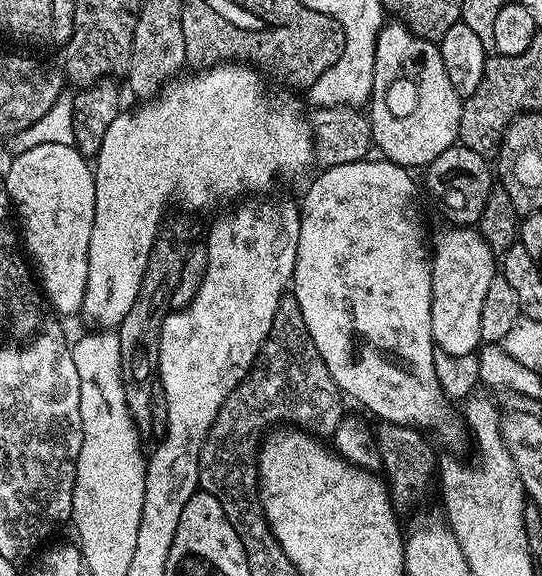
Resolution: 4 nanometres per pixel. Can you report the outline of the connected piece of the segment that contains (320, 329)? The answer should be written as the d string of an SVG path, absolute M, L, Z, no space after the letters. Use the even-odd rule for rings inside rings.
M367 157L360 161L352 161L348 165L332 165L331 167L319 170L318 176L310 183L310 188L306 191L306 196L300 199L300 210L298 216L300 217L300 241L298 242L298 248L296 249L296 265L294 266L294 278L292 280L292 294L294 300L298 302L300 307L300 317L304 319L304 325L306 326L306 336L309 337L310 343L316 349L316 353L320 353L320 357L324 361L324 365L328 365L328 373L332 373L332 381L336 381L338 390L342 392L343 396L355 399L362 407L367 407L372 414L375 415L375 420L383 423L395 423L396 425L404 425L405 427L416 427L419 429L425 429L427 432L439 431L442 434L442 439L446 443L458 443L462 439L462 431L464 433L464 427L461 422L458 423L454 420L454 415L450 412L452 407L451 400L446 398L445 393L440 389L440 381L436 381L436 367L434 365L434 338L432 337L432 273L430 272L432 266L432 255L428 250L428 243L426 247L426 239L422 236L422 219L418 216L418 203L414 200L414 179L409 170L405 167L401 167L399 163L392 163L385 157Z

